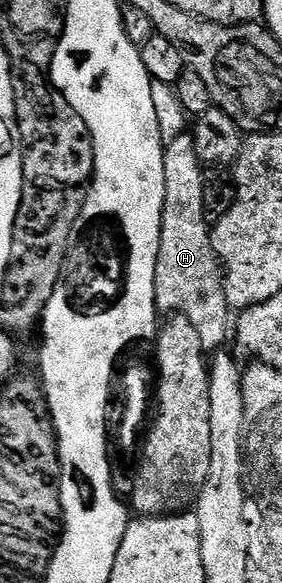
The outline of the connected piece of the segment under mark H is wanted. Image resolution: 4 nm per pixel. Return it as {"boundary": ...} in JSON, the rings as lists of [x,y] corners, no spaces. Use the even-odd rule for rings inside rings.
{"boundary":[[[194,135],[175,136],[172,140],[170,137],[163,149],[163,161],[165,206],[155,267],[155,306],[160,313],[189,318],[201,337],[201,346],[205,350],[219,350],[229,340],[233,312],[227,306],[223,289],[225,272],[219,257],[215,255],[211,244],[212,229],[205,218],[205,165],[197,158]]]}

